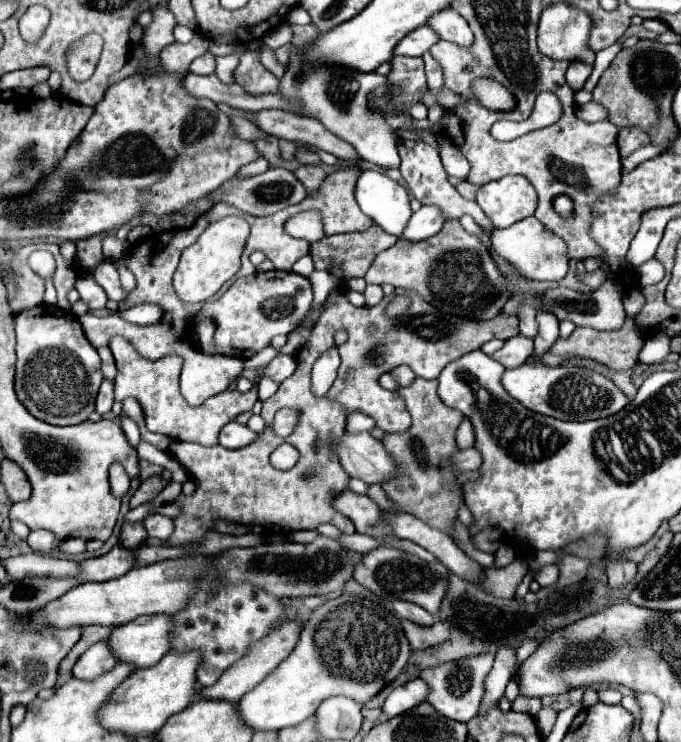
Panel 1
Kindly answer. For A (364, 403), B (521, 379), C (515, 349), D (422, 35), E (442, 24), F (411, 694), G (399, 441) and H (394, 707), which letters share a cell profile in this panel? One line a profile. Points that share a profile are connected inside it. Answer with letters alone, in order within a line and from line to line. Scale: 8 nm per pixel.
A
B
C
D
E
F H
G

